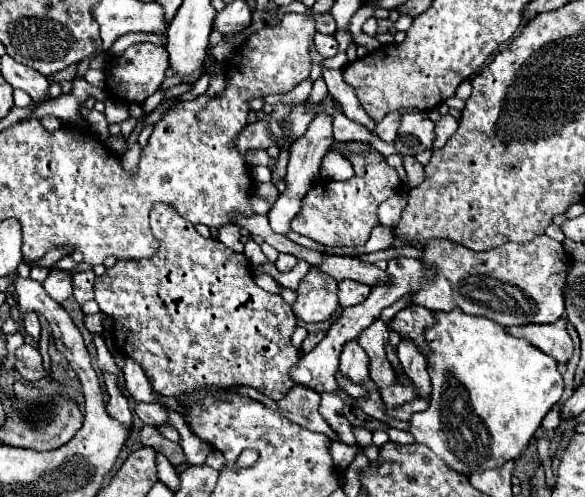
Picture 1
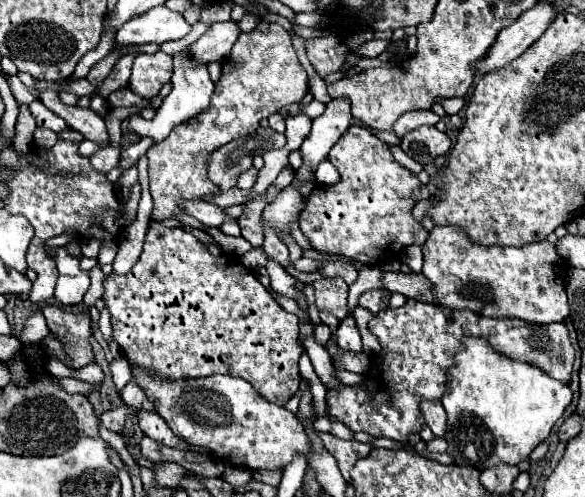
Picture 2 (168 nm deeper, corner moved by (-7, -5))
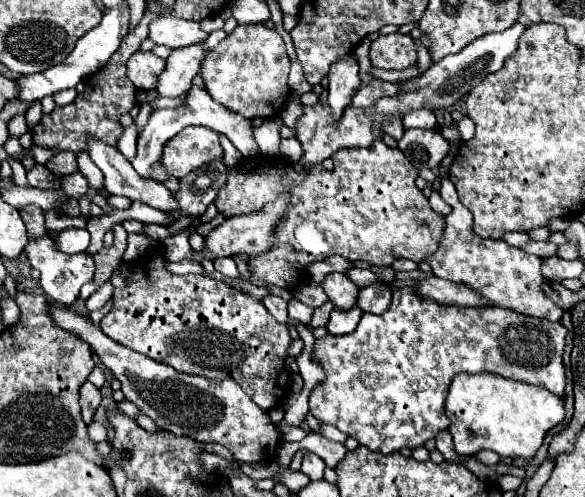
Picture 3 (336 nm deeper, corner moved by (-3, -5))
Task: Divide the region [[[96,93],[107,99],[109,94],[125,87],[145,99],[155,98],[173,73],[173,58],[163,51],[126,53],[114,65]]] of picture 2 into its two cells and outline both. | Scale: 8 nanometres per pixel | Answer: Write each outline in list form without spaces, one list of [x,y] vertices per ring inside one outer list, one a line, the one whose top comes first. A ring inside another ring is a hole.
[[[163,51],[138,53],[133,61],[129,89],[145,99],[155,98],[173,73],[173,58]]]
[[[136,53],[121,55],[120,59],[114,65],[111,65],[110,74],[107,75],[103,84],[97,86],[96,93],[107,99],[112,92],[128,87],[133,61],[136,56]]]

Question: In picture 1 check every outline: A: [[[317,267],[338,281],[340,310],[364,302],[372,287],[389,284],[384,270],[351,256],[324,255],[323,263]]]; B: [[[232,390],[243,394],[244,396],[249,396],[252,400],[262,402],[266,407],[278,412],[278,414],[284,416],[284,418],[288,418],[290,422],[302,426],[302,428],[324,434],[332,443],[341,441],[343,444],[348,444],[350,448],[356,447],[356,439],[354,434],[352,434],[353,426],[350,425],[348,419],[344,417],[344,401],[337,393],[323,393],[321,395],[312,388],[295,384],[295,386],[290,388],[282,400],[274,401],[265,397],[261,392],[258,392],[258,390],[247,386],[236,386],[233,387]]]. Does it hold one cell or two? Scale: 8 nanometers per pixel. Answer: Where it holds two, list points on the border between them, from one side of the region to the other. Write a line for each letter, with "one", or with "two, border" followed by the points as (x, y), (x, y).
A: two, border (338, 282), (342, 279), (351, 279), (366, 283), (371, 287)
B: two, border (321, 395), (317, 409), (322, 419), (340, 440)

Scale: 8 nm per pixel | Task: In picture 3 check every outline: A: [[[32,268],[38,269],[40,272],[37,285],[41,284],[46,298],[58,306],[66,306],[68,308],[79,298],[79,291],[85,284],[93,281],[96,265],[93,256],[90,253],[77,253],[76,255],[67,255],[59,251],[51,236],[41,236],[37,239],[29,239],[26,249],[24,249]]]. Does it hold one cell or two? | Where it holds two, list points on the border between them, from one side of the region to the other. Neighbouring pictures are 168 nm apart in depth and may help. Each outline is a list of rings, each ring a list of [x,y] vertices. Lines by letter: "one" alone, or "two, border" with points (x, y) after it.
A: one

